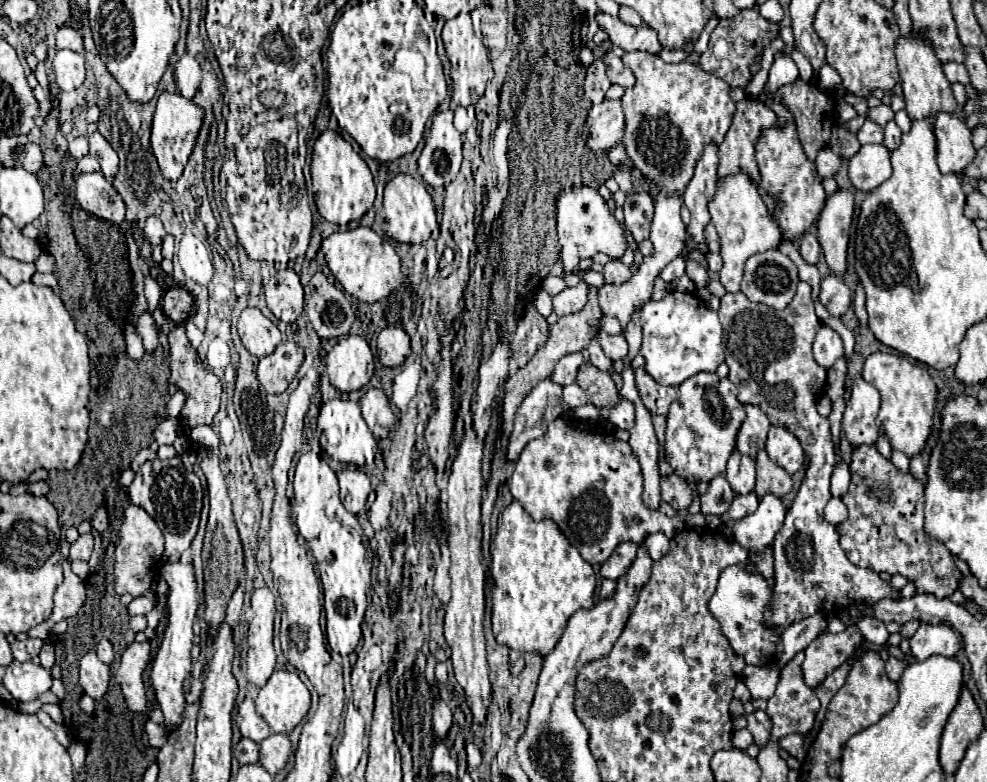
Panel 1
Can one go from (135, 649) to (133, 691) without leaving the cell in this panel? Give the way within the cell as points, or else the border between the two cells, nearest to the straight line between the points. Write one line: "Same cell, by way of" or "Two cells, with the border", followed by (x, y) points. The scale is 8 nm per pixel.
Same cell, by way of (134, 670)

